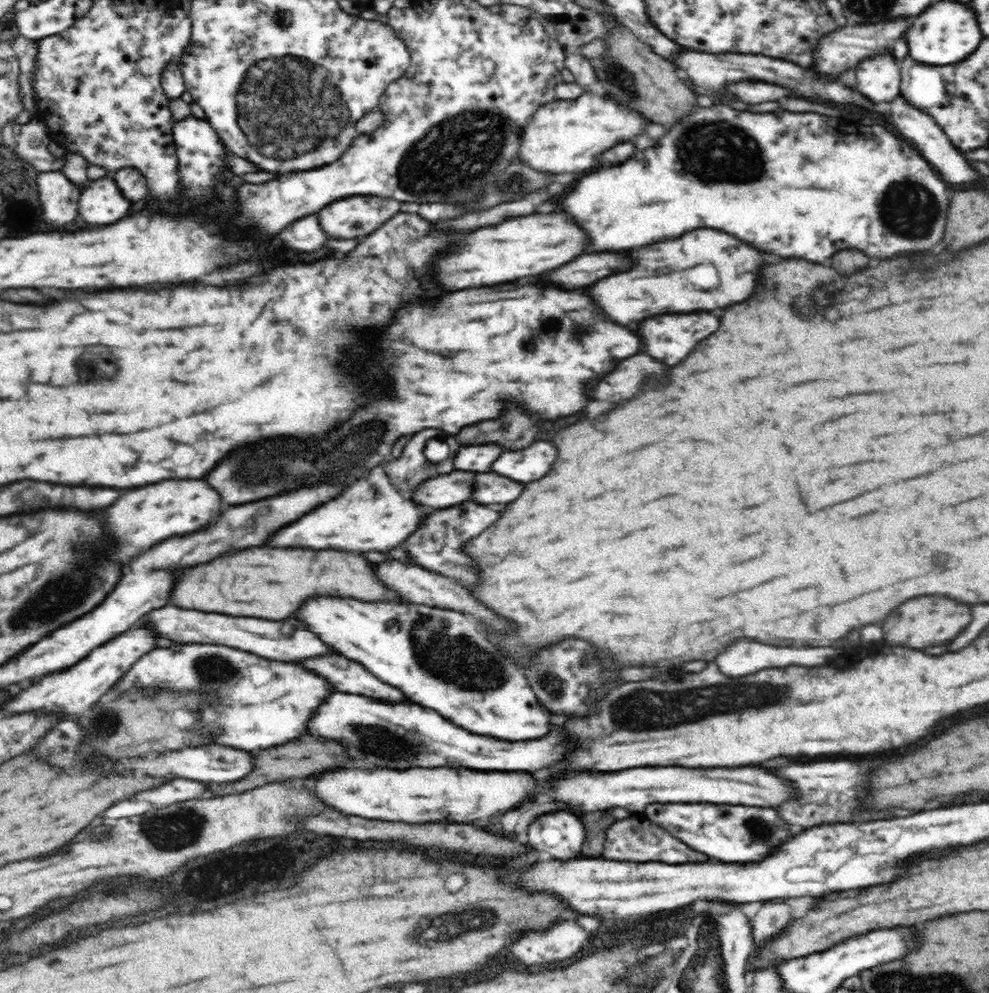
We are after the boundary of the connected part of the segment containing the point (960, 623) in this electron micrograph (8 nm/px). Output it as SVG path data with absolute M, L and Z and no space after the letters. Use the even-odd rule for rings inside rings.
M922 596L908 600L886 620L884 624L884 638L888 644L898 644L898 646L910 646L910 648L928 648L928 646L938 646L940 642L956 638L972 620L970 606L960 604L956 600L944 598L944 596Z

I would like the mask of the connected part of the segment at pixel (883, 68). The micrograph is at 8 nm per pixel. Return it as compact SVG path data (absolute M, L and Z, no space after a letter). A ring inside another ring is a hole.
M892 54L870 57L855 68L855 88L874 104L892 102L901 94L900 68Z

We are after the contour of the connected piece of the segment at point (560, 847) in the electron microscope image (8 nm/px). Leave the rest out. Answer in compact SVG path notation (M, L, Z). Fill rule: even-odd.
M550 812L538 816L528 828L528 842L566 860L566 856L578 856L584 844L584 826L578 816L570 812Z

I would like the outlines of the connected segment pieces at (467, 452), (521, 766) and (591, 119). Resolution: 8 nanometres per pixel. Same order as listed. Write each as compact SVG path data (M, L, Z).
M496 443L481 445L462 445L454 455L455 470L472 473L490 472L491 464L504 448L500 450Z
M332 692L314 712L314 716L308 722L308 734L320 738L320 740L326 741L338 741L338 744L346 746L346 752L350 756L350 760L358 762L362 760L364 764L376 764L380 768L394 768L394 770L406 770L406 768L440 768L440 766L448 766L448 768L472 768L472 770L486 770L486 772L498 772L498 770L526 770L530 772L530 768L538 768L538 764L542 764L542 760L550 760L550 752L554 752L554 748L550 748L550 740L554 740L554 736L548 736L546 740L530 740L530 742L506 742L506 740L494 740L494 738L488 738L488 736L478 736L478 734L472 734L464 728L458 728L456 724L452 724L450 720L446 720L438 711L424 707L424 705L416 704L412 701L404 700L402 703L390 703L390 700L374 699L366 695L360 695L360 693L345 693L345 692Z
M583 91L574 99L557 99L534 110L532 118L522 128L520 158L544 172L582 172L592 168L598 154L620 142L632 140L636 134L642 134L646 126L648 120L640 112L622 108L622 104L616 104L616 100L605 92L600 95Z

